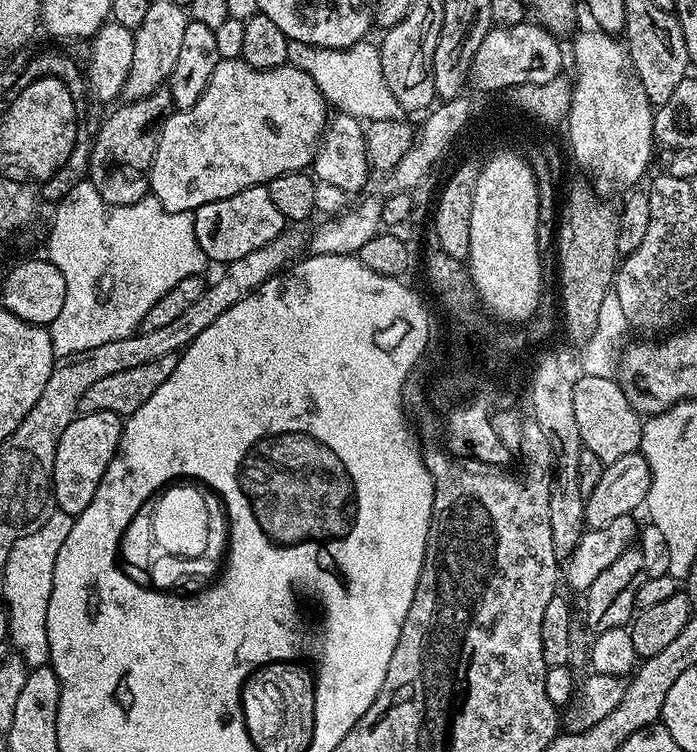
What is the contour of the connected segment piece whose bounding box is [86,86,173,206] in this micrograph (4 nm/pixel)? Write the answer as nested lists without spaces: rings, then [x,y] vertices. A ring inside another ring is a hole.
[[[161,86],[154,93],[141,100],[124,102],[117,112],[112,112],[104,120],[92,153],[88,156],[87,175],[92,185],[110,205],[133,204],[149,195],[148,171],[152,169],[156,153],[156,138],[162,121],[173,107],[172,95],[167,86]]]

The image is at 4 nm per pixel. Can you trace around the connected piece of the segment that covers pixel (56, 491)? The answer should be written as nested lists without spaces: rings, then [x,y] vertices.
[[[86,412],[77,414],[70,422],[70,426],[62,430],[62,438],[58,438],[58,450],[54,450],[54,474],[52,475],[52,499],[59,511],[75,518],[82,514],[82,510],[86,510],[86,506],[90,506],[110,462],[116,457],[116,451],[120,445],[121,427],[121,417],[113,412]]]

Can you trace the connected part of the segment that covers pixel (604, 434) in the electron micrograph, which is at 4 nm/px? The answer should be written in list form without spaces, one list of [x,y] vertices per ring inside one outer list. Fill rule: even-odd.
[[[597,376],[575,377],[574,418],[578,421],[578,434],[582,438],[585,449],[590,454],[598,454],[604,465],[618,462],[618,458],[626,458],[626,454],[640,451],[644,425],[641,413],[630,406],[624,388],[616,378],[598,378]]]

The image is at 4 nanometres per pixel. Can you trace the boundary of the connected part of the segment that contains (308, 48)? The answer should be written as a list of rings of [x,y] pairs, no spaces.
[[[288,41],[288,64],[314,78],[314,86],[337,113],[361,122],[401,119],[398,98],[382,78],[382,58],[375,43],[361,42],[349,48],[319,48],[306,42]]]

